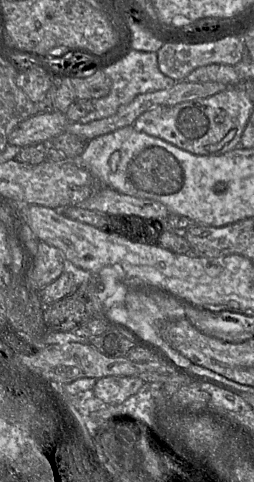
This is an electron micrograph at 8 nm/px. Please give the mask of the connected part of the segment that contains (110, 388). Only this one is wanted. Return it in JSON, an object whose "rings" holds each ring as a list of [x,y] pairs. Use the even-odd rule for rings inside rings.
{"rings":[[[107,376],[97,379],[93,391],[107,404],[120,404],[136,394],[144,383],[139,377]]]}

